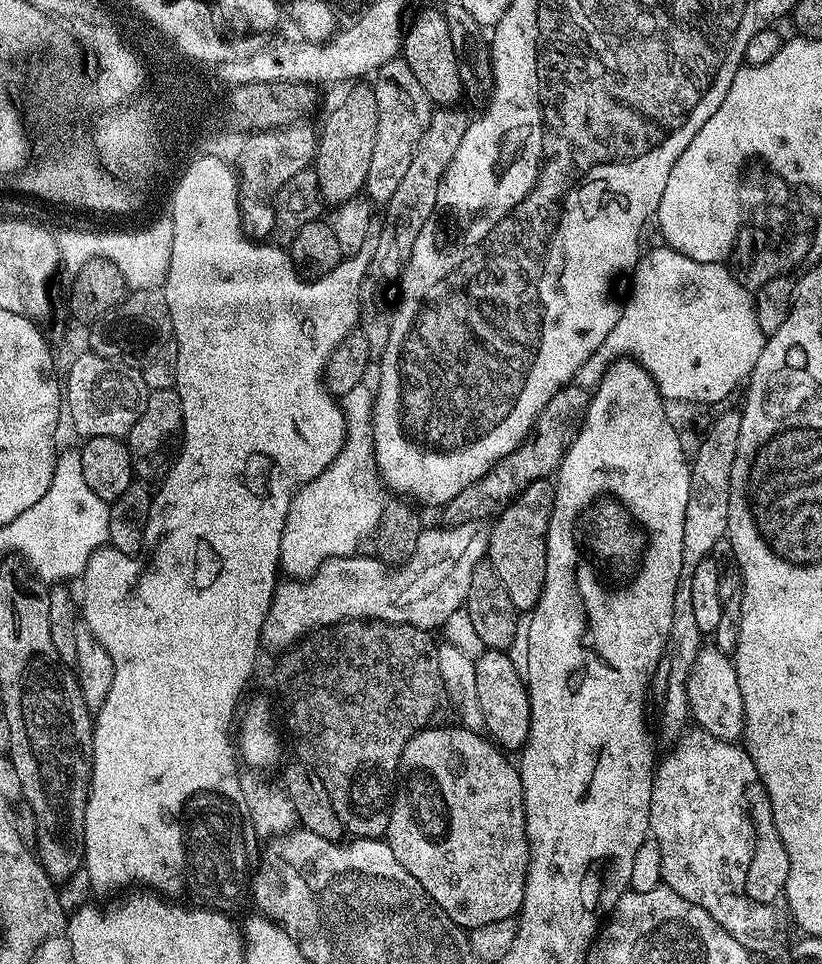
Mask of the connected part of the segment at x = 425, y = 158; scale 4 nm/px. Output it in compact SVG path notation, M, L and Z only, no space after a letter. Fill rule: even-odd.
M440 106L435 109L416 147L414 158L402 178L394 198L390 198L384 212L384 225L379 225L381 238L376 247L374 258L364 277L358 281L358 301L360 303L359 331L363 332L368 347L368 355L379 358L384 355L390 342L390 330L394 326L394 305L398 300L398 281L408 258L410 245L418 238L422 226L430 218L438 202L438 186L462 143L462 134L466 134L470 123L456 106Z

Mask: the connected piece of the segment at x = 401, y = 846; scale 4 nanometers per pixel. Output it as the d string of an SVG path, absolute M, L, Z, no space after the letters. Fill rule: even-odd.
M429 726L424 728L406 744L406 750L402 752L398 783L392 797L392 807L388 814L388 830L386 839L390 850L394 850L394 858L422 882L422 890L430 894L435 902L455 924L462 929L471 930L478 926L487 926L490 922L502 922L502 918L510 918L519 913L524 895L526 894L526 874L528 873L528 835L524 825L524 799L522 798L522 778L520 769L512 764L507 755L492 743L487 735L479 731L463 726L457 728L436 728Z

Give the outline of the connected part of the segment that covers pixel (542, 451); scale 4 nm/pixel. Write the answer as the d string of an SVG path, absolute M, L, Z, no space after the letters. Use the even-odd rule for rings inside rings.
M574 382L558 390L558 394L554 394L554 398L550 398L550 402L542 406L542 414L538 414L531 432L523 442L513 452L506 454L486 474L482 474L478 482L466 486L462 494L458 494L449 504L443 505L443 523L451 526L475 520L487 521L497 515L501 506L514 500L527 484L534 480L551 477L559 468L564 451L568 449L581 420L584 419L589 399L589 389L579 388Z

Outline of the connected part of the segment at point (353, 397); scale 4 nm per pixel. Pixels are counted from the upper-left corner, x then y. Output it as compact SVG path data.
M367 383L350 389L350 394L342 397L344 420L348 423L348 438L344 441L342 456L331 463L315 480L296 492L287 510L286 524L282 530L282 543L279 547L281 571L294 580L308 580L328 560L359 553L362 544L371 541L381 521L382 506L386 499L383 477L380 475L374 444L374 416L376 392L368 389Z

